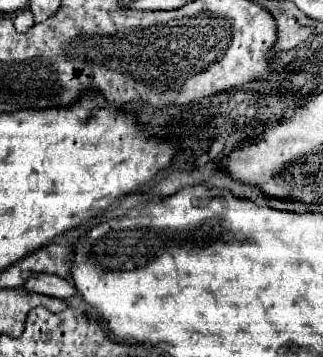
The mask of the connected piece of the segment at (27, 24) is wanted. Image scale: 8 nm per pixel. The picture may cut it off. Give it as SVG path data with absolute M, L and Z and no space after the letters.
M26 7L26 9L22 9L22 11L16 15L14 27L16 27L18 31L28 31L32 25L34 25L34 15L32 15L32 11Z

